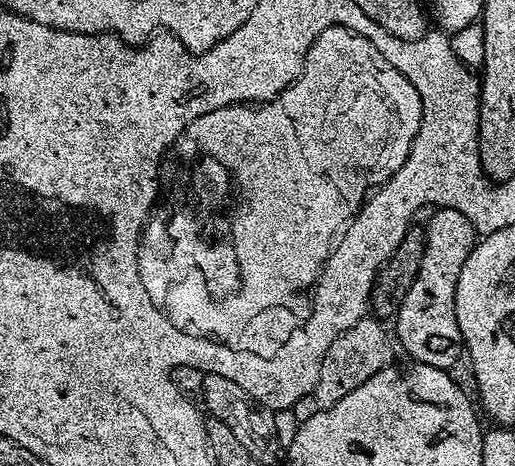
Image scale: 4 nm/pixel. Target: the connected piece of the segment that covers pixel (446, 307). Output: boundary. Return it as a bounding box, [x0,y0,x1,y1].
[393,207,477,371]

